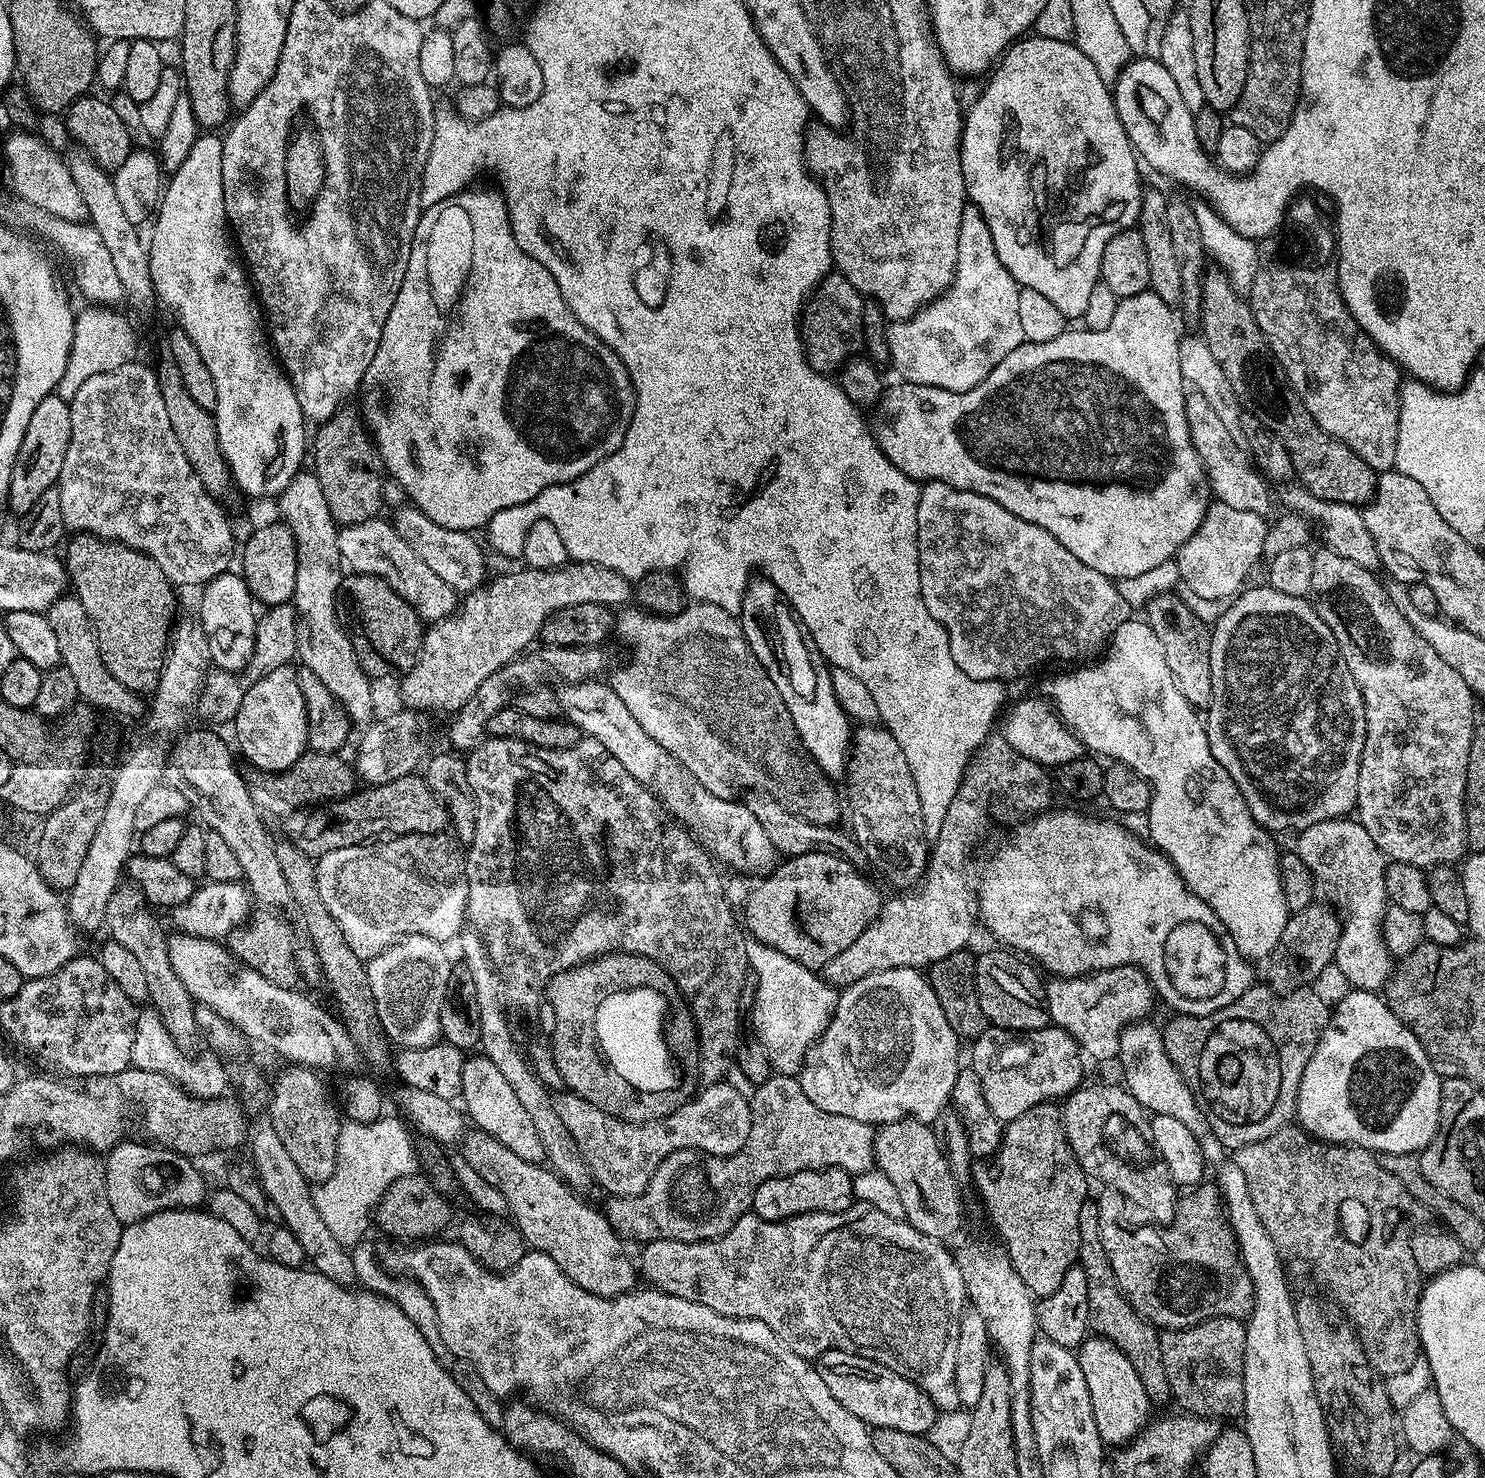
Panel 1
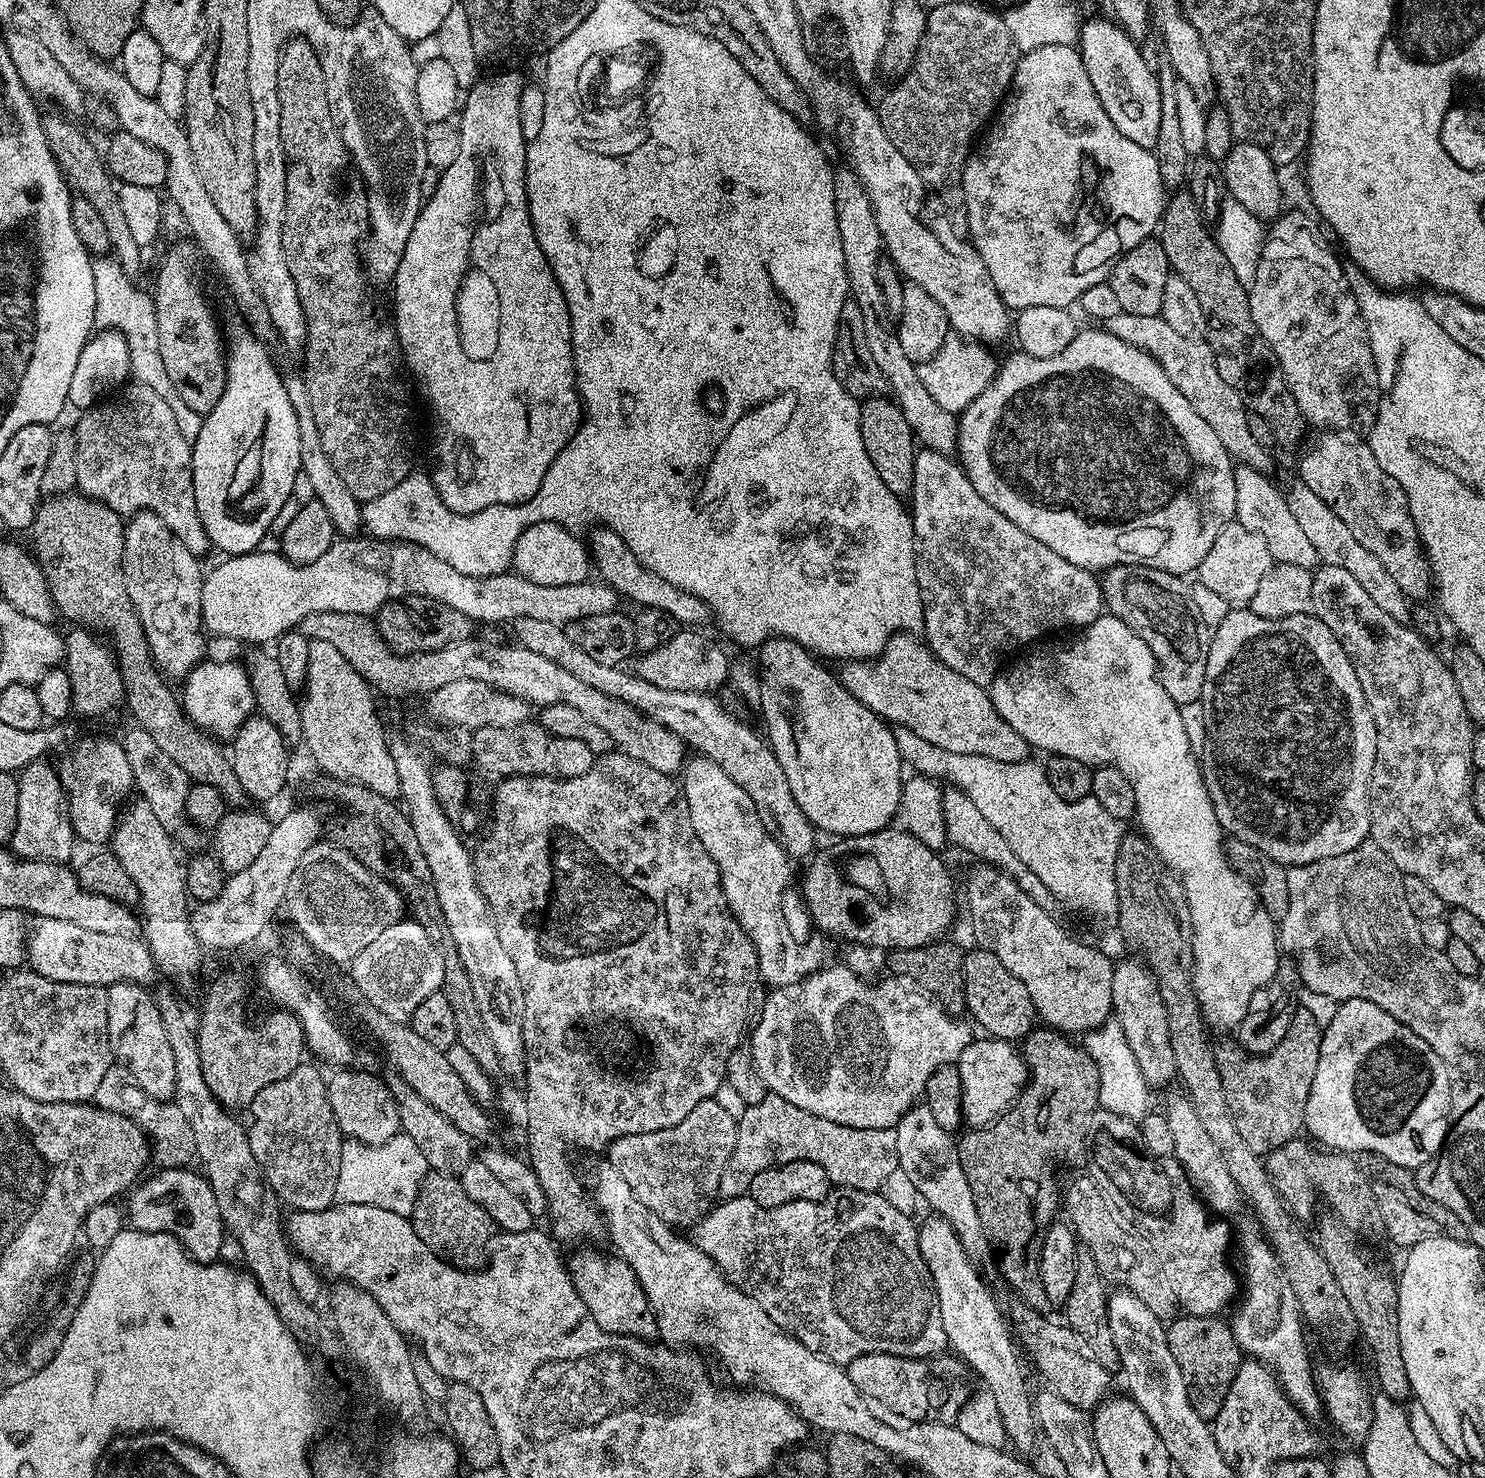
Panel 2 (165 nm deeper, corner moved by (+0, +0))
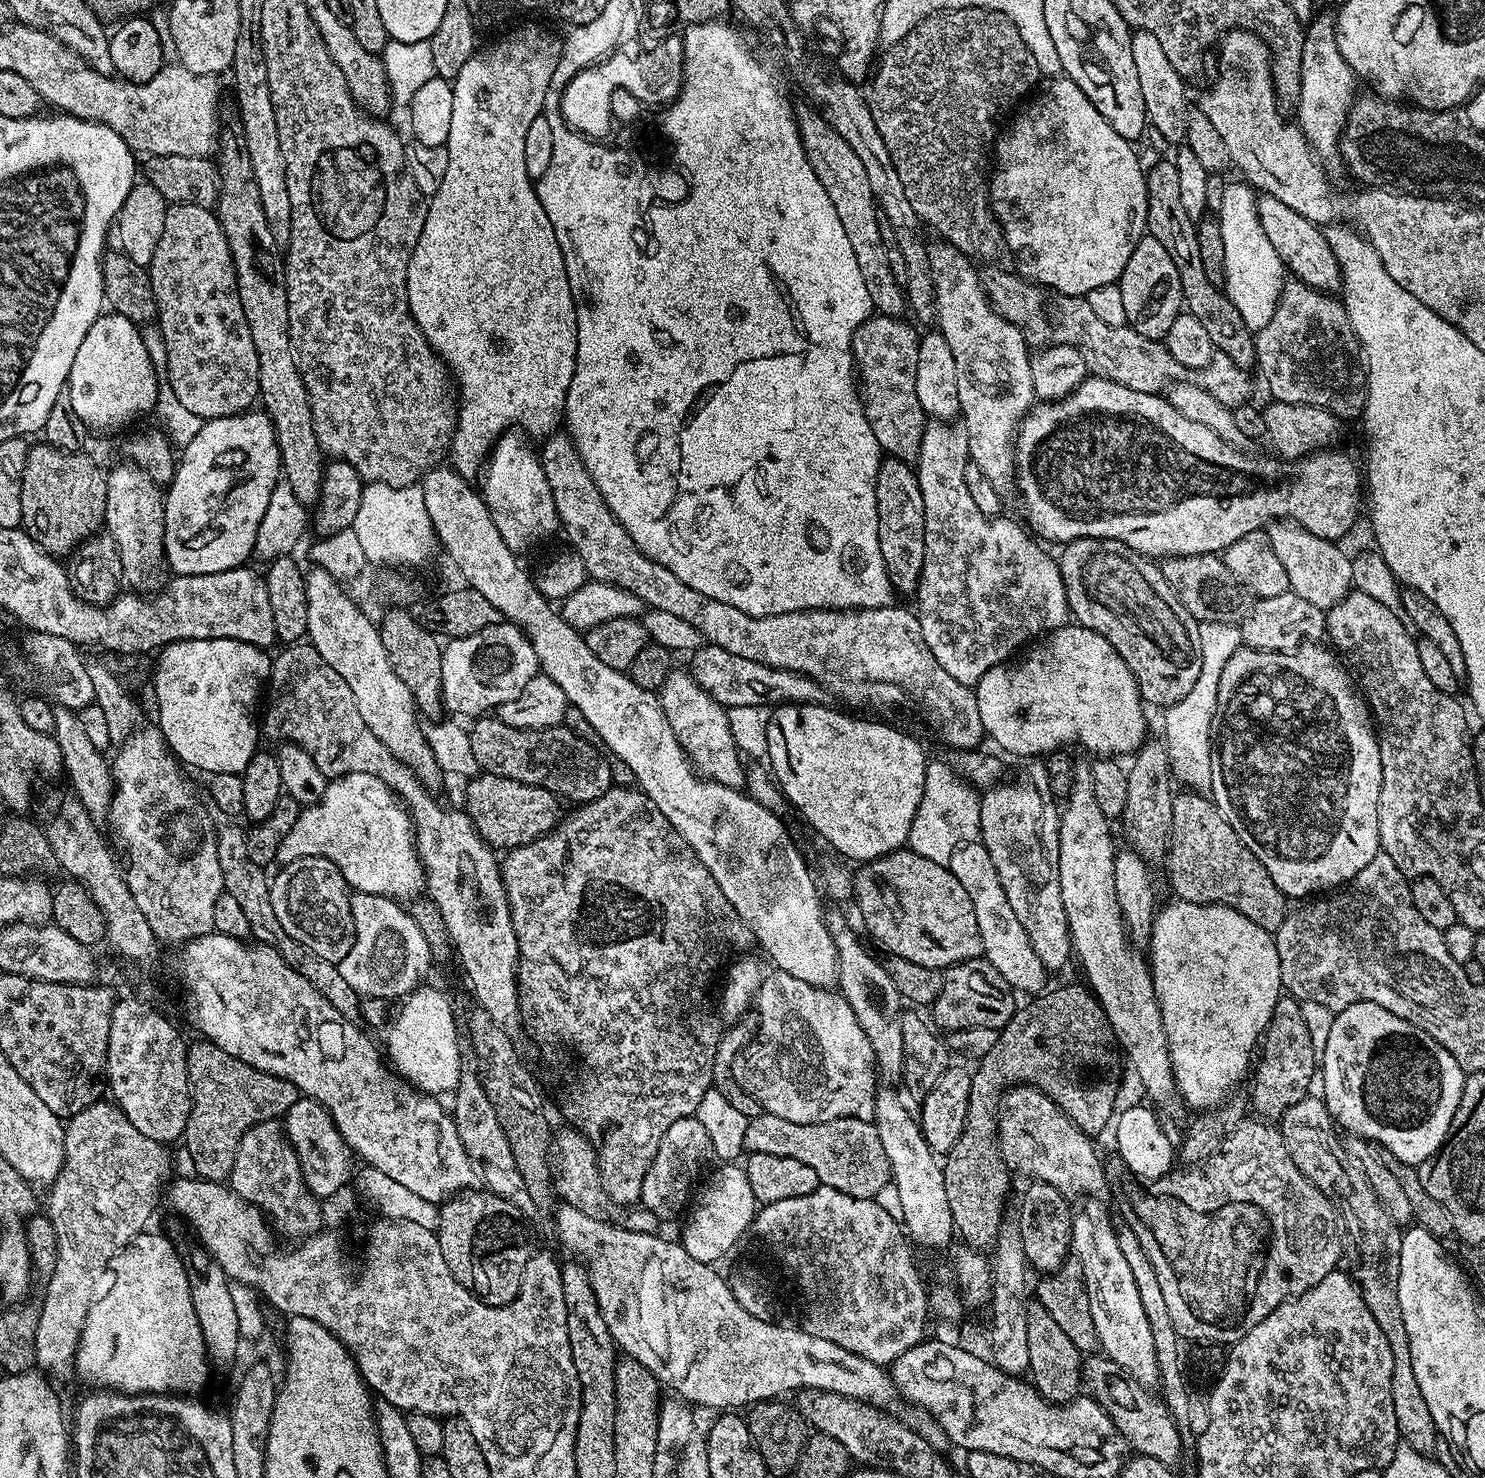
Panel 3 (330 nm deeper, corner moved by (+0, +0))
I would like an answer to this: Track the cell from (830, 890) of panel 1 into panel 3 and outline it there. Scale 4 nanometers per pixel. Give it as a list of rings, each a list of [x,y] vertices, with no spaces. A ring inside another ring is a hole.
[[[907,846],[898,849],[897,852],[891,852],[885,856],[880,856],[877,860],[869,860],[861,863],[857,872],[854,872],[854,900],[860,903],[860,908],[864,912],[868,912],[864,916],[863,931],[873,936],[882,947],[885,953],[897,956],[898,958],[906,958],[909,962],[918,962],[918,966],[930,966],[931,968],[953,968],[956,964],[962,963],[964,960],[977,959],[983,953],[982,934],[978,934],[978,918],[974,918],[974,902],[970,902],[970,894],[966,894],[966,890],[962,886],[962,882],[958,882],[958,878],[954,878],[954,874],[948,867],[930,861],[928,858],[922,858],[921,854],[916,854]]]

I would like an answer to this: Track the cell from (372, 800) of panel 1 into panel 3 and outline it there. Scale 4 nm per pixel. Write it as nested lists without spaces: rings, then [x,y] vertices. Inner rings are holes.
[[[485,771],[471,777],[467,784],[463,807],[472,819],[476,833],[493,850],[511,850],[523,844],[533,844],[548,835],[562,819],[561,797],[545,788],[530,786],[526,782],[514,782],[514,778],[502,778]]]

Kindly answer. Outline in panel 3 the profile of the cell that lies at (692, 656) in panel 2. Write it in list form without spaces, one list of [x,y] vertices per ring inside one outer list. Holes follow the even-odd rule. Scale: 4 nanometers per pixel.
[[[705,643],[697,652],[691,653],[690,671],[692,676],[724,709],[734,706],[775,706],[777,704],[828,704],[830,693],[824,685],[814,682],[801,672],[782,670],[774,666],[766,666],[762,662],[750,662],[750,658],[738,658],[738,654],[730,654],[730,650],[722,650],[722,646]]]

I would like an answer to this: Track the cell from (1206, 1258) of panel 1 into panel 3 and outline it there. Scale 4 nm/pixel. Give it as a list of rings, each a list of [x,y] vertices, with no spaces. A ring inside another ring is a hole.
[[[1018,1084],[1001,1095],[996,1140],[1000,1144],[1000,1156],[1009,1169],[1017,1168],[1032,1176],[1028,1178],[1033,1181],[1049,1184],[1073,1197],[1096,1198],[1103,1188],[1105,1191],[1104,1165],[1102,1156],[1092,1145],[1093,1137],[1086,1135],[1045,1092],[1030,1084]]]

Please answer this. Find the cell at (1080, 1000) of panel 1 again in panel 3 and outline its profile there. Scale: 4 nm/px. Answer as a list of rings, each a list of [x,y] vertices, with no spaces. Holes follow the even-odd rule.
[[[981,842],[962,845],[954,850],[947,867],[954,874],[954,878],[962,882],[966,894],[970,894],[970,902],[974,902],[974,918],[978,918],[978,934],[982,934],[983,959],[989,960],[994,970],[998,970],[998,974],[1006,978],[1009,988],[1017,993],[1039,994],[1045,991],[1044,964],[1031,948],[1031,940],[1027,937],[1026,930],[1022,928],[1017,915],[1006,900],[1006,894],[1002,890],[986,846]]]

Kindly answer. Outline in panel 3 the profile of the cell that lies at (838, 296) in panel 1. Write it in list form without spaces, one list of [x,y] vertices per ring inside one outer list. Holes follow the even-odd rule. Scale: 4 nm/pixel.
[[[873,314],[863,320],[852,339],[852,359],[854,372],[858,377],[860,401],[864,404],[866,422],[870,422],[870,430],[874,430],[874,438],[878,438],[881,453],[899,460],[915,461],[922,446],[922,434],[926,417],[922,410],[922,402],[918,402],[918,394],[914,390],[914,382],[918,378],[918,346],[920,336],[903,319],[894,316]]]

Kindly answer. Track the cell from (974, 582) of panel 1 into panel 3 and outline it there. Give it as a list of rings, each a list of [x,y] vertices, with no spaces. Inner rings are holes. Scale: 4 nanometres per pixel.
[[[948,422],[925,423],[920,453],[914,461],[926,518],[926,550],[920,584],[914,593],[914,611],[922,626],[922,638],[934,658],[942,662],[942,670],[958,682],[975,686],[986,670],[1005,663],[1013,653],[1025,647],[1023,644],[1031,636],[1049,634],[1069,623],[1070,613],[1059,563],[1053,557],[1051,560],[1035,544],[1037,541],[1014,521],[986,517],[974,506],[964,477],[969,463],[963,427]]]

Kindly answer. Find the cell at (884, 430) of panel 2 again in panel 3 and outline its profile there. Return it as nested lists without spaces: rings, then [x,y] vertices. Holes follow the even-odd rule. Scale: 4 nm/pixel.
[[[893,456],[881,459],[876,479],[876,509],[878,510],[878,546],[882,550],[882,562],[897,593],[915,593],[920,584],[926,550],[926,518],[922,490],[916,477],[916,469],[909,461]]]

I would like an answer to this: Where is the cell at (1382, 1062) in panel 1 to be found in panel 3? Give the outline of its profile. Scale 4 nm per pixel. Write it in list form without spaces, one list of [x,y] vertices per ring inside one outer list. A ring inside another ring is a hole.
[[[1358,1002],[1346,1006],[1341,1012],[1337,1012],[1334,1018],[1334,1026],[1330,1026],[1330,1038],[1326,1038],[1326,1050],[1322,1053],[1322,1080],[1324,1076],[1322,1099],[1333,1121],[1345,1133],[1347,1133],[1346,1131],[1353,1132],[1354,1135],[1361,1136],[1364,1140],[1377,1140],[1377,1145],[1380,1148],[1390,1150],[1390,1154],[1394,1154],[1394,1158],[1418,1166],[1426,1158],[1436,1155],[1436,1151],[1444,1145],[1444,1139],[1451,1132],[1452,1119],[1458,1110],[1458,1102],[1462,1098],[1465,1075],[1464,1069],[1458,1066],[1458,1062],[1452,1057],[1450,1050],[1446,1050],[1441,1044],[1434,1042],[1434,1038],[1430,1038],[1430,1034],[1418,1030],[1418,1026],[1406,1022],[1406,1018],[1398,1018],[1394,1014],[1390,1014],[1390,1010],[1382,1010],[1382,1006],[1378,1006],[1374,1002]]]

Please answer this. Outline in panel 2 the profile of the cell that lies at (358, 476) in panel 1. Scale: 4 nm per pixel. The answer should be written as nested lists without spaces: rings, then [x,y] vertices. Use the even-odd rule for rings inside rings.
[[[293,38],[288,41],[284,46],[284,52],[280,55],[280,61],[278,62],[278,106],[280,107],[280,146],[284,150],[284,183],[282,185],[282,219],[280,220],[280,245],[282,246],[282,254],[284,255],[284,261],[286,266],[290,270],[290,278],[294,278],[294,286],[298,292],[298,298],[300,299],[300,305],[304,311],[304,321],[308,323],[308,339],[302,349],[302,357],[304,356],[304,369],[302,369],[302,375],[306,382],[306,390],[310,394],[310,406],[314,406],[314,426],[318,426],[318,435],[322,438],[322,450],[326,450],[326,454],[330,458],[330,462],[334,466],[334,470],[338,470],[338,474],[342,477],[342,482],[346,486],[346,490],[350,490],[350,494],[354,494],[354,498],[361,502],[365,500],[373,500],[379,498],[381,494],[386,494],[386,490],[394,490],[394,486],[398,486],[398,482],[402,482],[408,477],[408,473],[413,471],[414,464],[408,457],[408,419],[411,418],[412,412],[408,409],[408,392],[404,389],[404,380],[400,377],[400,368],[402,372],[402,357],[400,355],[400,339],[396,336],[395,327],[391,323],[388,324],[383,320],[382,317],[376,313],[376,308],[372,305],[372,296],[368,293],[370,289],[370,281],[362,267],[362,256],[358,251],[358,245],[363,241],[368,231],[368,193],[364,191],[364,181],[360,179],[352,162],[352,155],[346,150],[346,146],[342,142],[340,132],[336,129],[336,120],[332,117],[332,103],[328,97],[328,91],[326,90],[326,78],[322,74],[322,62],[318,62],[318,54],[310,46],[310,42],[301,40],[299,38]]]

